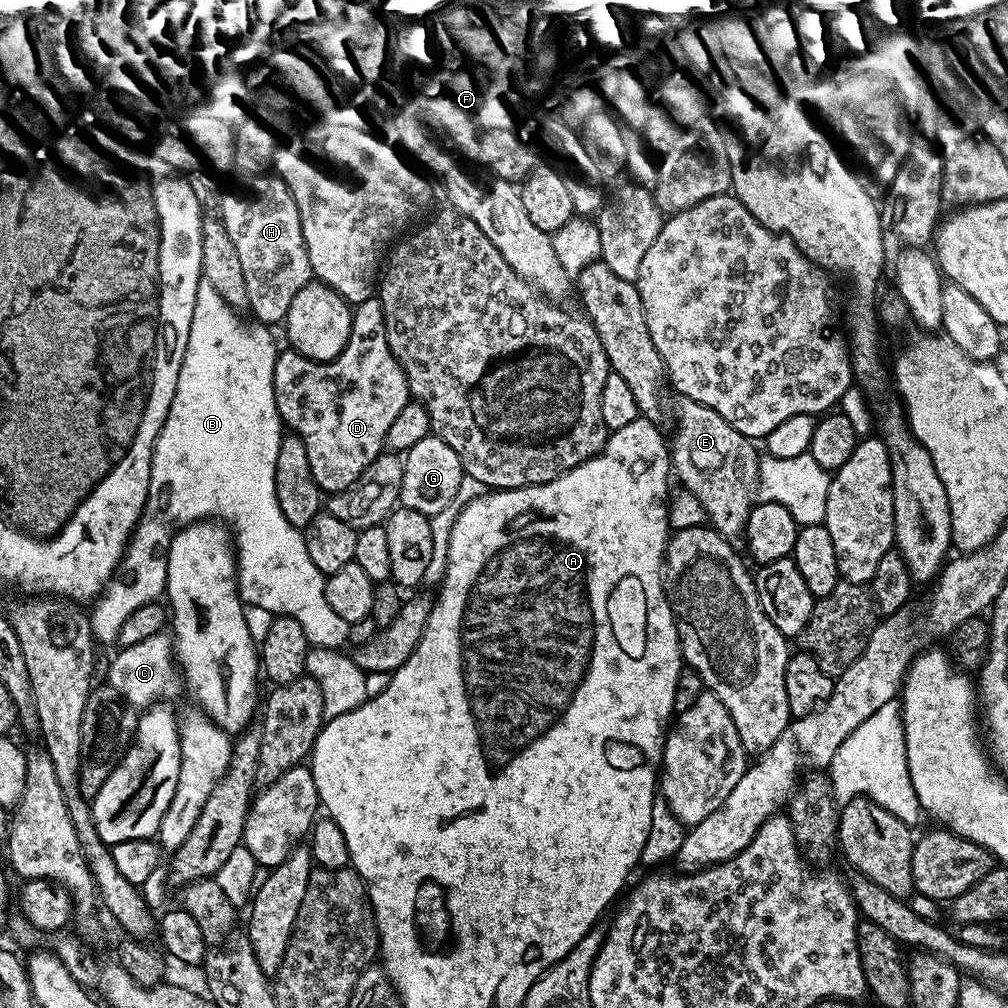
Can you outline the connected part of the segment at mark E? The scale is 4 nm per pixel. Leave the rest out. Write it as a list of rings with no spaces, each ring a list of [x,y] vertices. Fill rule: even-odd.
[[[683,398],[677,399],[674,404],[674,424],[676,433],[670,436],[670,464],[674,469],[674,476],[681,480],[683,491],[694,494],[704,508],[707,523],[715,528],[727,540],[735,541],[736,536],[745,535],[748,519],[752,513],[752,505],[757,503],[760,486],[760,461],[756,456],[756,448],[749,437],[744,436],[722,414],[710,410],[710,406],[702,406],[702,402],[694,402]]]

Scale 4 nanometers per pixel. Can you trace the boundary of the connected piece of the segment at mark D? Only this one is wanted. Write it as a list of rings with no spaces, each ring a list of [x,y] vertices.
[[[373,298],[355,305],[350,326],[350,338],[344,349],[333,360],[311,360],[301,352],[281,351],[274,362],[274,402],[285,425],[302,442],[306,442],[306,454],[310,457],[310,474],[318,482],[321,493],[347,492],[360,476],[385,451],[386,430],[394,418],[410,402],[410,393],[404,367],[394,358],[390,342],[386,342],[384,311],[379,299]]]

